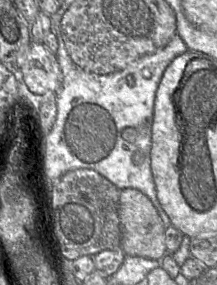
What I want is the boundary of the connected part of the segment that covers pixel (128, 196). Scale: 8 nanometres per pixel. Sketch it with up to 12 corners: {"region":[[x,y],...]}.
{"region":[[120,190],[125,255],[161,260],[165,227],[147,195]]}

